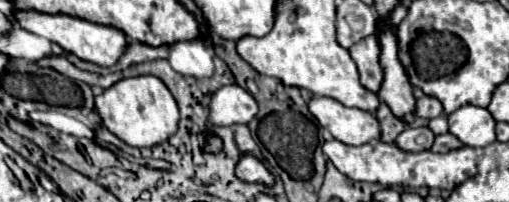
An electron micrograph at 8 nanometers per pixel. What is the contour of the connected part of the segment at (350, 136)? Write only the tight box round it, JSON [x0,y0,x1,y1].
[309,97,381,145]

